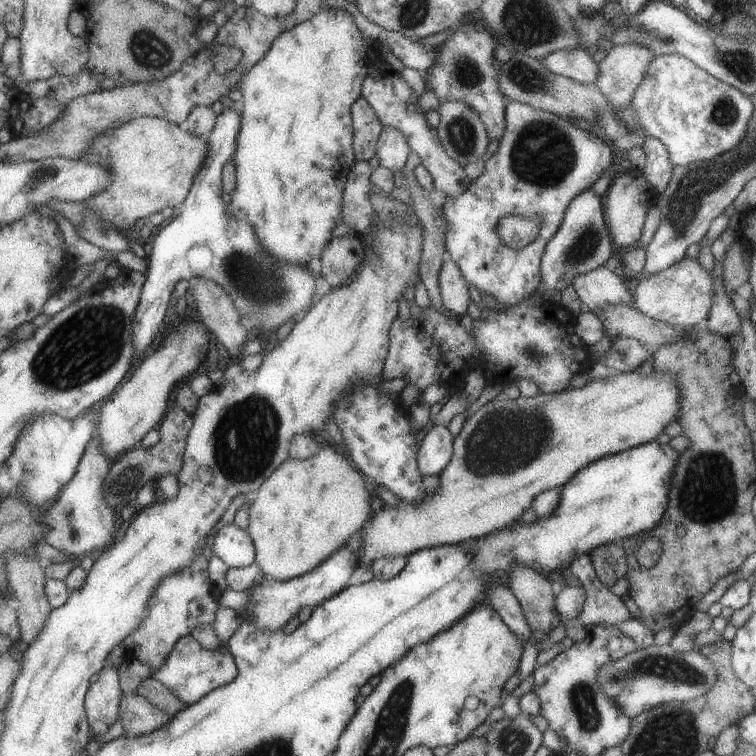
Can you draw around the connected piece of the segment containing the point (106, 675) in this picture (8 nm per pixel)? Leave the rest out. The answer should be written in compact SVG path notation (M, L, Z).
M105 666L97 682L90 685L85 696L85 711L94 735L103 736L119 715L121 686L116 668Z

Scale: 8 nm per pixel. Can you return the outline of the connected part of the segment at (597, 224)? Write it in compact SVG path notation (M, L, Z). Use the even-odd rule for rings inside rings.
M590 187L570 201L558 232L546 244L541 258L541 280L544 289L563 292L573 284L577 276L604 266L612 256L612 240L608 239L610 236L605 220L604 198Z

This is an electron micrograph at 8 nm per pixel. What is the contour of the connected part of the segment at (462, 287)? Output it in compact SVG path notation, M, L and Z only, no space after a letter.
M451 258L442 265L439 272L439 287L444 308L459 318L467 313L471 302L468 285L469 282Z

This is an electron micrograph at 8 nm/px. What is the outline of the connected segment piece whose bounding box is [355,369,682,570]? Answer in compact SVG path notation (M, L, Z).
M637 369L631 373L616 373L612 378L605 381L597 381L592 379L585 387L581 389L568 388L559 393L542 393L532 398L519 396L516 400L510 401L504 398L495 398L486 405L482 406L477 412L474 412L468 417L461 428L461 431L453 437L453 455L449 460L448 466L440 472L440 486L436 492L424 495L422 500L411 503L407 500L400 499L397 505L391 506L384 503L377 503L375 510L370 518L370 526L362 534L358 534L355 538L359 550L359 564L360 568L370 570L372 563L376 559L386 558L389 556L403 556L414 554L416 551L424 550L425 548L435 547L440 544L458 544L458 542L466 542L466 540L474 540L490 532L497 531L502 527L512 526L522 518L522 513L528 508L541 492L550 490L551 488L562 487L565 485L581 468L587 467L588 464L598 460L599 458L618 454L624 452L629 448L646 444L647 442L654 441L656 437L664 431L666 424L676 419L680 410L681 398L680 388L675 383L675 378L669 371L663 373L653 373L647 377Z

